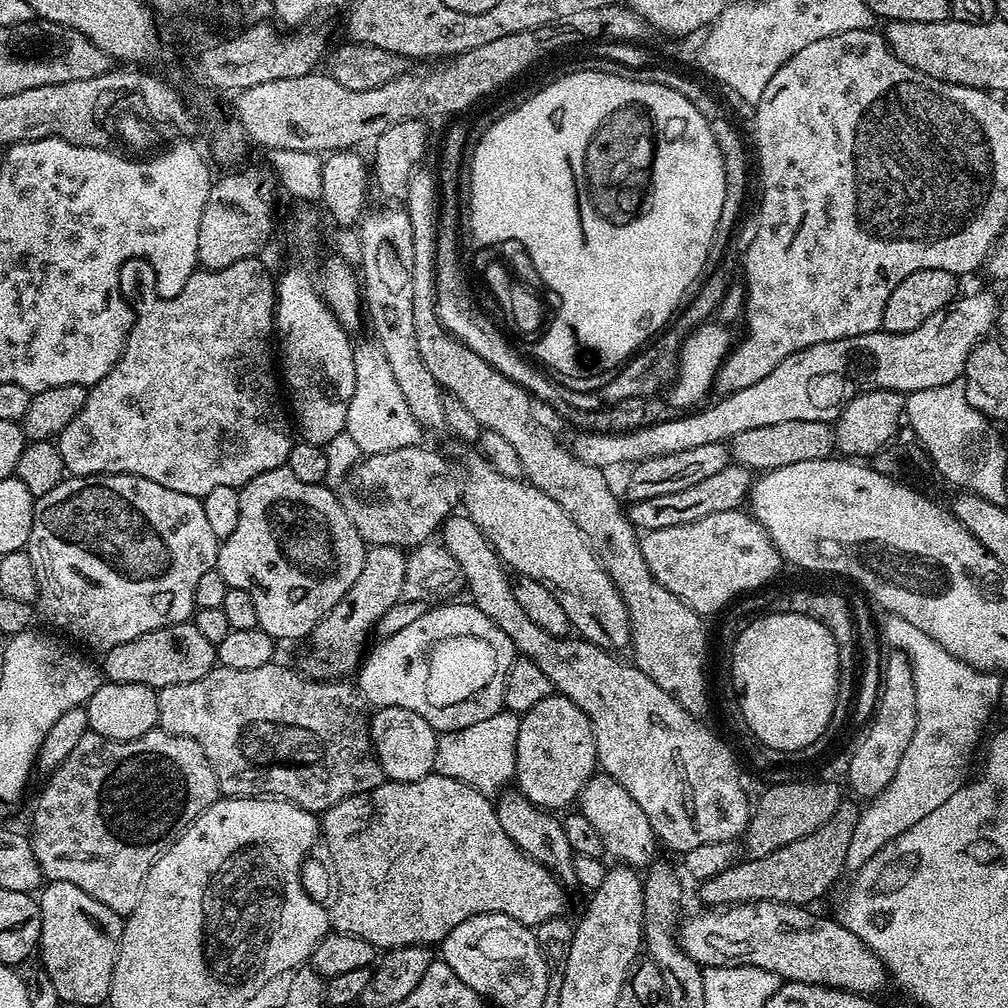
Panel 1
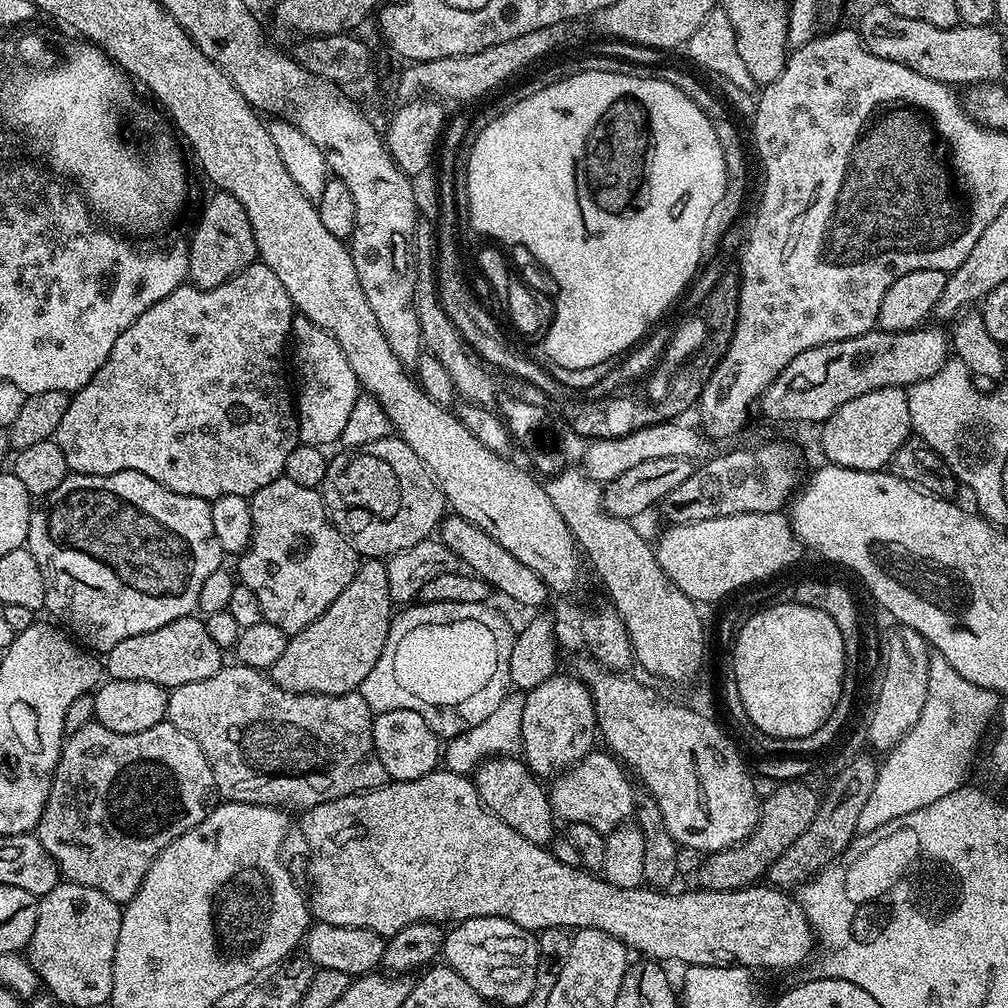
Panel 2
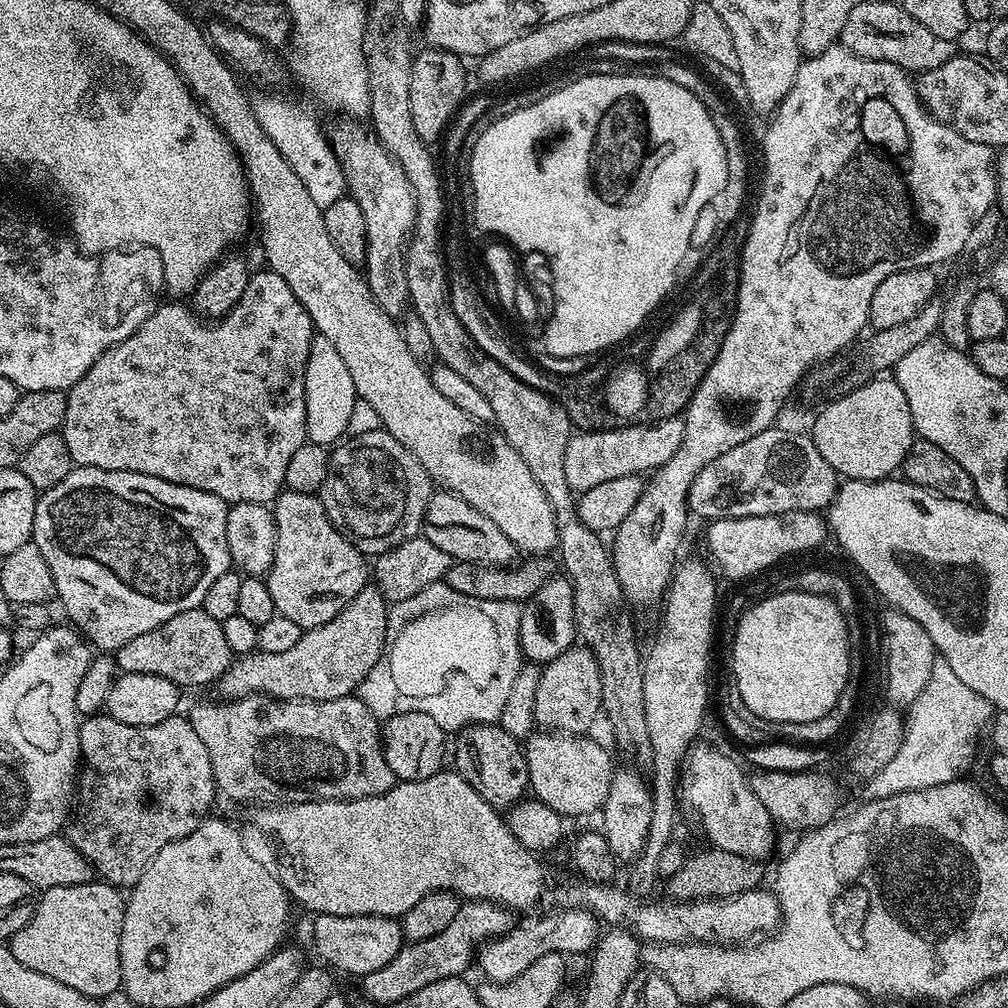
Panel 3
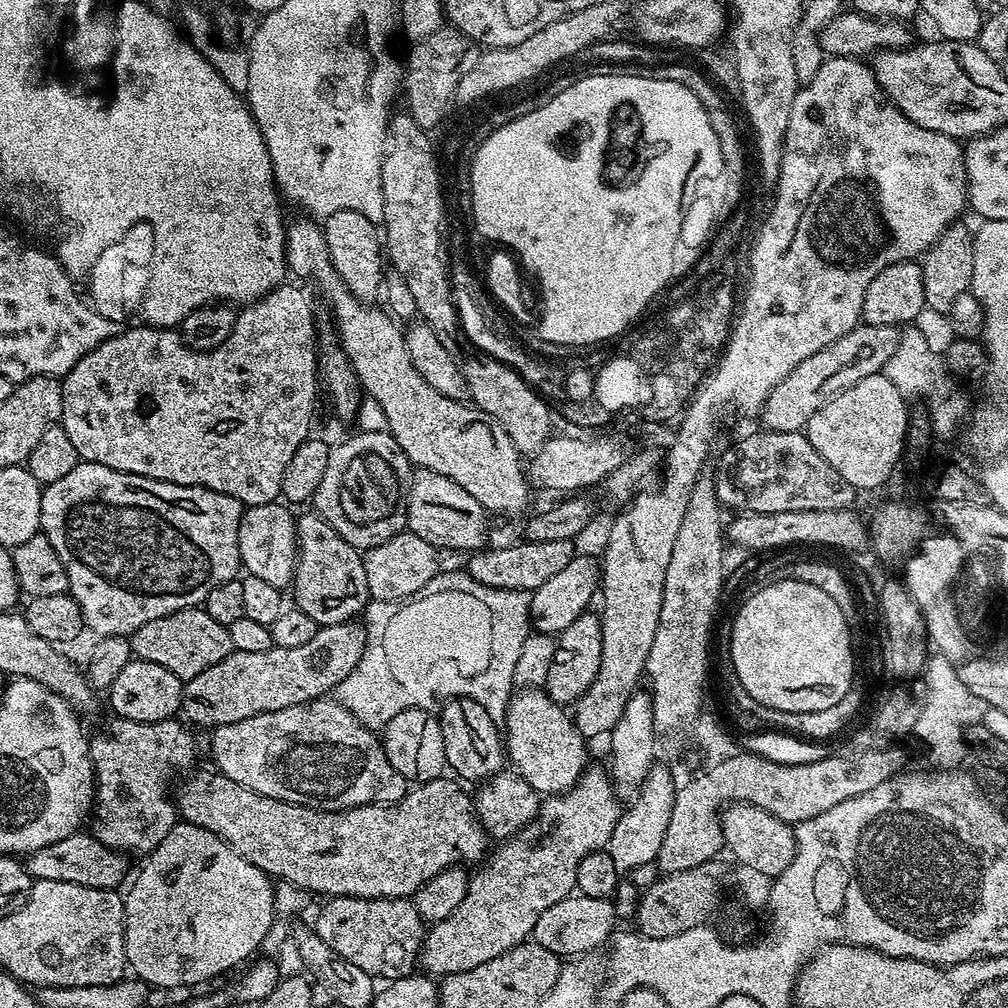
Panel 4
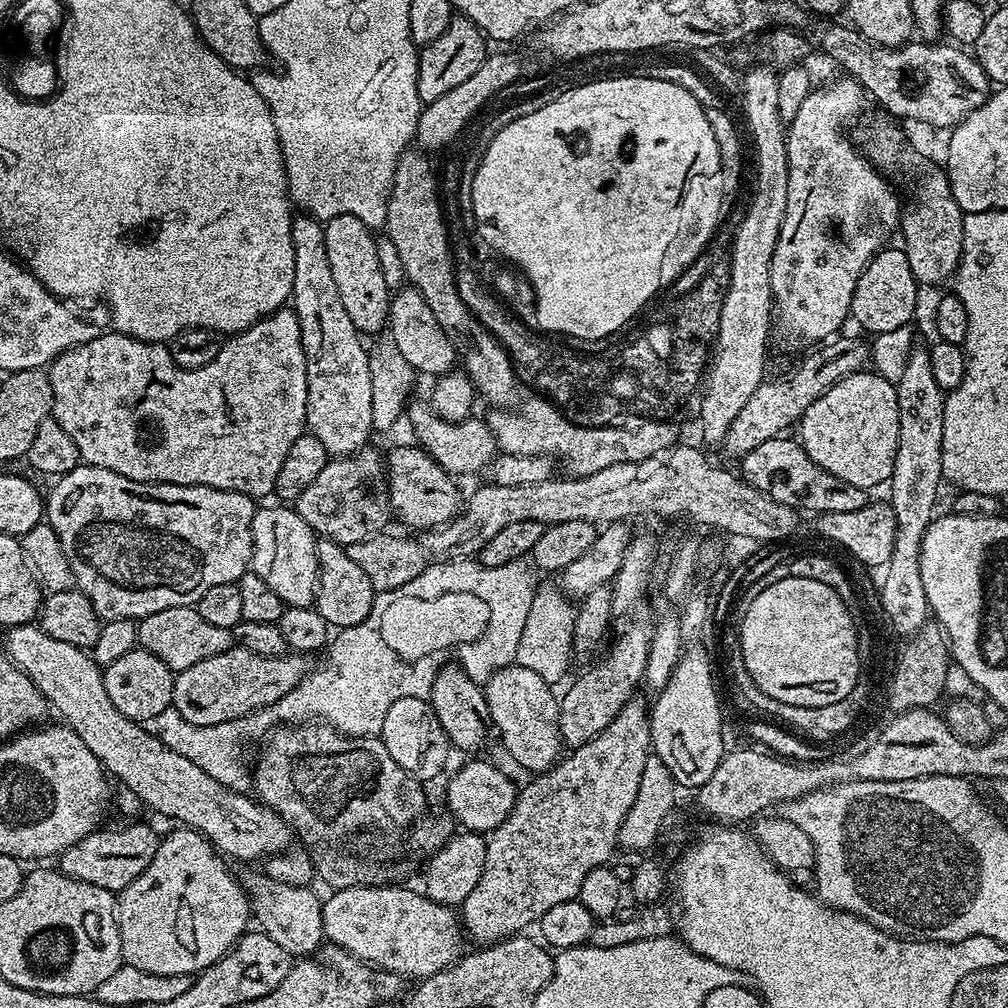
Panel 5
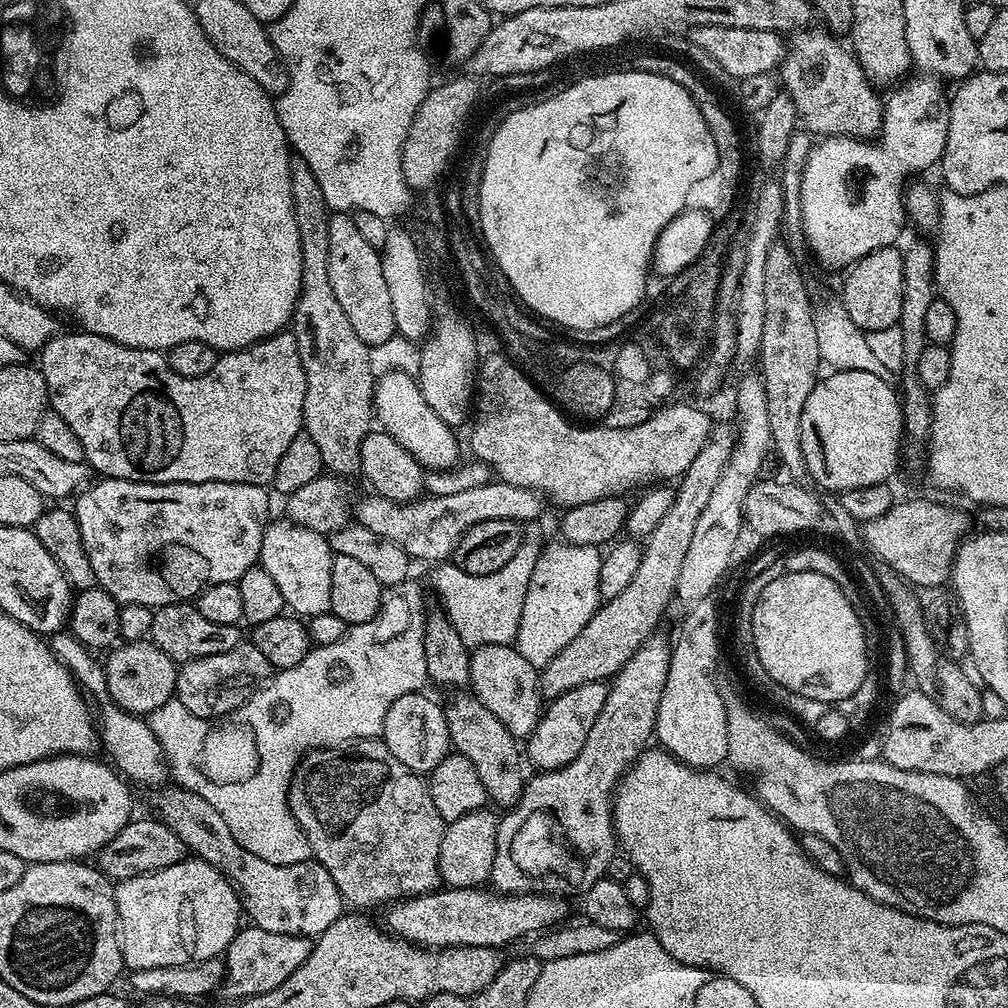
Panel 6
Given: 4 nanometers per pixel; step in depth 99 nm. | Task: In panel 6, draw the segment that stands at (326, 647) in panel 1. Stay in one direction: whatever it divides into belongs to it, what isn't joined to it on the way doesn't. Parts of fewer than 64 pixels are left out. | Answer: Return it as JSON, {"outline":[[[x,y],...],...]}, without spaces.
{"outline":[[[241,642],[226,654],[210,654],[210,658],[198,658],[176,669],[175,699],[203,720],[215,721],[229,716],[234,709],[241,708],[260,688],[268,683],[274,669],[266,657],[250,642]]]}

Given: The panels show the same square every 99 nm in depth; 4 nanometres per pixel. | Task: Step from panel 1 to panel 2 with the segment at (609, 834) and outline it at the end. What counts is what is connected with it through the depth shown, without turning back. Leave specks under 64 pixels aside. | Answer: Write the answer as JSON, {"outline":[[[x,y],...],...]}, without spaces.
{"outline":[[[593,750],[551,781],[552,811],[568,824],[585,824],[594,826],[594,830],[599,832],[610,833],[621,827],[633,815],[634,784],[631,783],[633,784],[633,781],[629,773],[617,757],[604,750]]]}

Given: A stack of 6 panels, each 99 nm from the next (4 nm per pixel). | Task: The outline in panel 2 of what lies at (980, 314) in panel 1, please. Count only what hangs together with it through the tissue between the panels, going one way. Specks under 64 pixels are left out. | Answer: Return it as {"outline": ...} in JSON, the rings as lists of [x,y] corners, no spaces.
{"outline":[[[921,326],[910,332],[882,332],[873,330],[866,334],[858,334],[854,338],[846,338],[842,342],[826,342],[822,346],[814,346],[814,350],[805,350],[798,354],[774,382],[760,396],[758,408],[761,408],[772,420],[801,420],[804,424],[816,424],[826,421],[838,406],[850,402],[850,398],[858,398],[858,394],[866,394],[870,390],[883,388],[907,389],[913,384],[922,382],[922,378],[930,378],[930,374],[938,374],[938,370],[950,359],[950,336],[940,328]]]}

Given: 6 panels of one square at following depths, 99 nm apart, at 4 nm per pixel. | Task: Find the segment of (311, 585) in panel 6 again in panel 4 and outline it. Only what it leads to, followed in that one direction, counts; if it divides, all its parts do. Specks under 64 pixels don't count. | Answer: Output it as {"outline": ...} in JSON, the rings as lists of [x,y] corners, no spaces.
{"outline":[[[284,502],[245,507],[238,526],[238,554],[247,575],[262,578],[275,588],[287,589],[296,572],[296,516],[293,509]]]}

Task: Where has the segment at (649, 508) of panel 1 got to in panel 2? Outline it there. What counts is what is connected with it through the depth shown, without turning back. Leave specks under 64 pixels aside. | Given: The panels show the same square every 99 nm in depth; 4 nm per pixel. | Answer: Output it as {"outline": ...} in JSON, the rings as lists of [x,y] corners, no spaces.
{"outline":[[[772,440],[769,444],[758,445],[757,448],[736,448],[733,452],[726,453],[725,451],[712,460],[703,461],[690,474],[686,482],[666,494],[658,504],[658,511],[660,510],[661,514],[668,519],[669,525],[692,524],[702,522],[706,518],[733,516],[734,514],[779,512],[793,499],[794,493],[805,483],[805,480],[803,454],[794,445],[787,444],[784,440]]]}

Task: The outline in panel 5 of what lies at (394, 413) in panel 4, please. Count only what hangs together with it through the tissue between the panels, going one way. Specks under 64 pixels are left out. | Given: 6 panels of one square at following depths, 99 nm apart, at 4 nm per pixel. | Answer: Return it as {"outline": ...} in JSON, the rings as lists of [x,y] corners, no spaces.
{"outline":[[[409,403],[406,408],[406,420],[412,423],[412,432],[417,436],[419,447],[430,453],[438,466],[442,466],[453,477],[468,476],[471,472],[483,473],[498,453],[496,439],[490,430],[487,419],[469,418],[462,421],[446,421],[441,418],[431,403]]]}

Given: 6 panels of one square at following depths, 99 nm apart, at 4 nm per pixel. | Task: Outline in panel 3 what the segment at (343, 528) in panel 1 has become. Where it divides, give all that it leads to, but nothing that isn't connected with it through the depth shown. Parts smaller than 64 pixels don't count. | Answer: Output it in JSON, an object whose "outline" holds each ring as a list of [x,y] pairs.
{"outline":[[[284,490],[276,497],[271,510],[276,523],[276,545],[274,546],[274,562],[266,573],[270,598],[274,598],[277,613],[290,618],[293,622],[298,622],[300,628],[307,630],[322,626],[330,622],[334,614],[342,611],[362,589],[369,587],[369,561],[363,552],[352,545],[352,541],[344,533],[333,526],[319,495]]]}

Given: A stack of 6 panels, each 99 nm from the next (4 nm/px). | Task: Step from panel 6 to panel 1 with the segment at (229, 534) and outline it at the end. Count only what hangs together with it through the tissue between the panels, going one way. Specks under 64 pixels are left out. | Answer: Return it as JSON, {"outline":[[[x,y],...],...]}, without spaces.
{"outline":[[[123,474],[69,475],[61,484],[54,486],[54,490],[50,490],[50,494],[35,497],[32,509],[34,510],[34,518],[32,519],[32,529],[26,551],[34,562],[34,570],[40,587],[39,615],[41,612],[58,631],[73,636],[78,643],[85,644],[88,648],[97,648],[97,653],[100,654],[109,652],[114,646],[122,646],[122,642],[130,642],[130,638],[138,638],[138,634],[146,634],[150,630],[158,630],[171,624],[185,623],[193,615],[196,608],[194,586],[198,586],[202,574],[215,569],[216,556],[220,552],[220,544],[216,539],[214,530],[210,530],[210,525],[206,519],[204,501],[201,497],[178,494],[178,490],[166,490],[166,486],[158,486],[158,482],[150,482],[141,476]]]}

